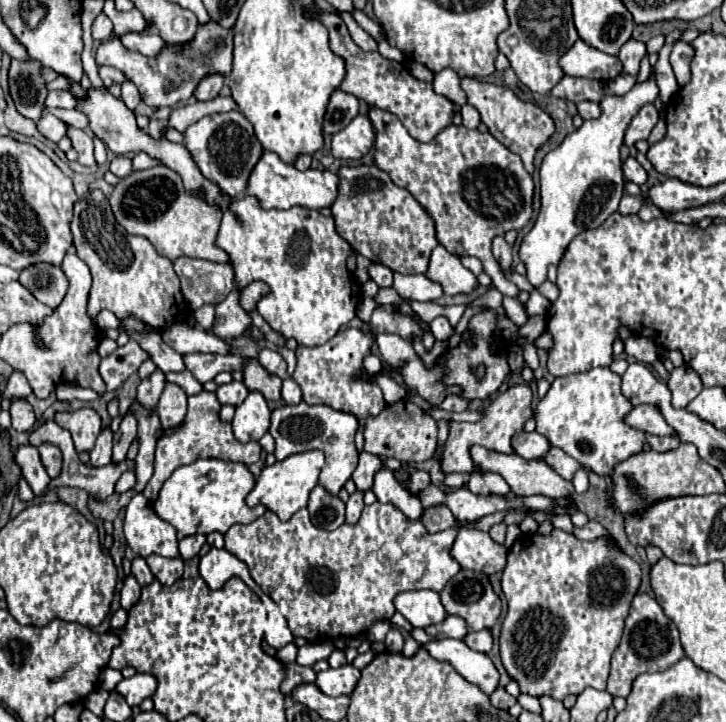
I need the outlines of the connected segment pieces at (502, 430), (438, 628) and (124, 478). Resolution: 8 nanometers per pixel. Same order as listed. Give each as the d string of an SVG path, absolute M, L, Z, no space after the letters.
M516 384L510 386L506 392L498 392L488 406L484 408L484 416L478 422L454 422L448 420L448 440L444 444L444 456L442 456L442 464L440 470L442 472L466 472L472 474L476 470L476 464L472 462L470 456L470 446L478 444L484 446L492 452L502 452L502 454L514 454L512 448L512 438L524 430L524 422L528 418L532 418L532 390L528 384Z
M446 616L442 624L432 624L426 628L426 632L440 640L440 638L464 638L468 634L468 626L460 616Z
M126 470L126 472L118 478L118 482L116 482L116 492L118 492L118 494L122 494L122 492L126 492L126 490L134 488L134 482L136 482L134 472L132 472L132 470Z

